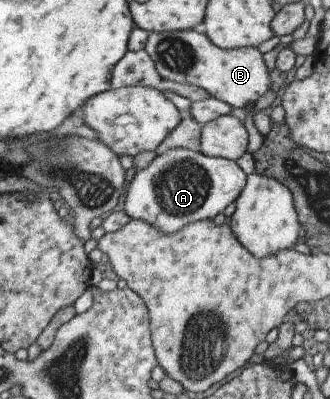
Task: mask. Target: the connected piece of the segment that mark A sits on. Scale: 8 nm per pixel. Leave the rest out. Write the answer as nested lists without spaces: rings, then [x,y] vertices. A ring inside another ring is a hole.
[[[172,148],[157,154],[148,166],[138,171],[132,177],[124,193],[123,212],[131,220],[146,222],[160,234],[176,234],[185,225],[201,220],[212,220],[222,212],[226,205],[230,205],[244,187],[246,176],[236,163],[226,158],[211,158],[200,151],[186,148]]]

